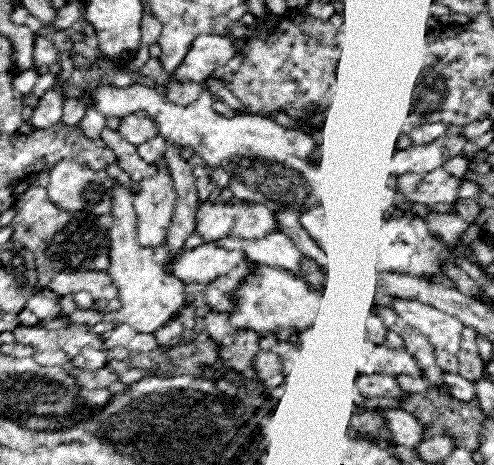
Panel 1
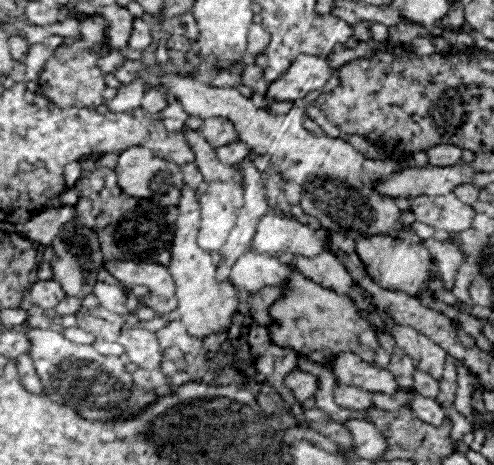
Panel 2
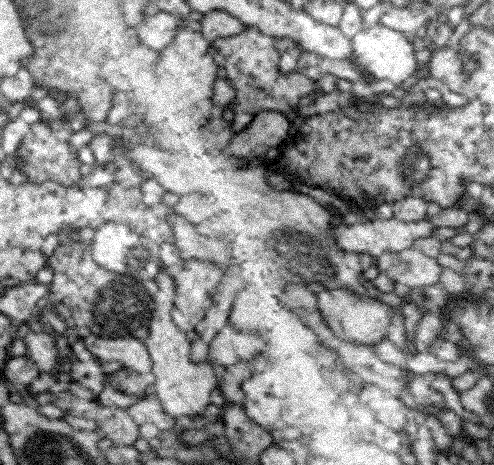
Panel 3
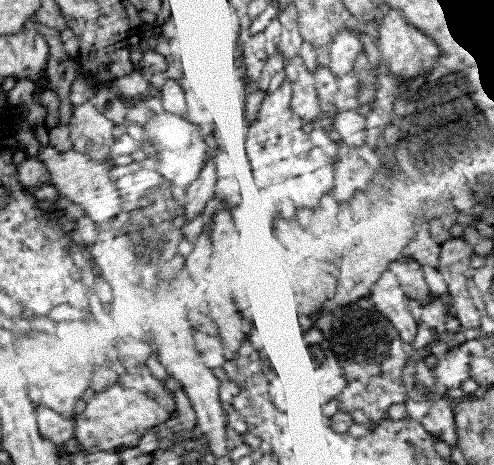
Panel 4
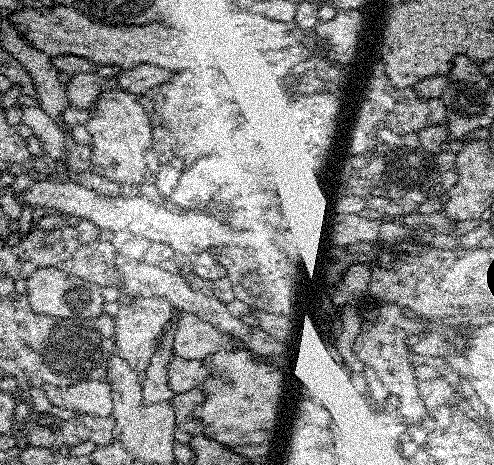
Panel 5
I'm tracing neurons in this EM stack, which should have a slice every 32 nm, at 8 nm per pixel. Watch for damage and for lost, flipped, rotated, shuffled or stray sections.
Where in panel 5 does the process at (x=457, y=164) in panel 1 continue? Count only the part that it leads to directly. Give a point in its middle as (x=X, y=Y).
(x=349, y=205)

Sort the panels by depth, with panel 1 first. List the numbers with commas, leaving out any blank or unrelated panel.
1, 2, 3, 4, 5

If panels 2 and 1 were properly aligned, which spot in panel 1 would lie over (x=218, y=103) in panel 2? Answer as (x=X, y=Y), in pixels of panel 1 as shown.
(x=129, y=102)

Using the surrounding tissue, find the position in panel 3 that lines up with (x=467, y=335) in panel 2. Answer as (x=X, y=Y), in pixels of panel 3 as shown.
(x=432, y=390)

